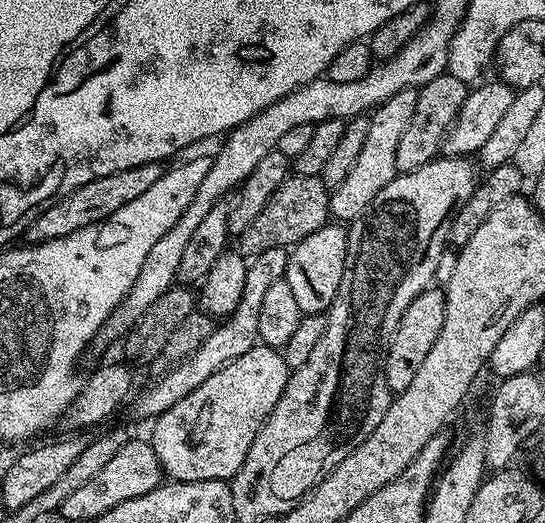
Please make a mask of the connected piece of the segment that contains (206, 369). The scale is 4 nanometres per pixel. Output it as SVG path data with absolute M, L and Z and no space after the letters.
M271 249L262 251L262 255L251 258L246 271L246 283L242 287L242 299L238 299L238 307L234 307L232 314L215 326L210 337L193 354L189 355L187 361L174 367L169 374L152 383L148 393L138 394L139 392L137 392L135 394L136 402L134 402L134 397L131 405L133 404L132 409L138 416L148 417L147 419L159 417L170 407L174 407L174 403L178 403L178 399L190 395L190 391L194 391L194 387L206 383L206 379L210 379L210 375L214 375L214 371L218 371L222 367L226 367L226 363L246 355L246 351L250 351L257 345L260 341L258 314L262 307L262 299L266 295L267 289L283 278L288 266L288 255L288 249Z

